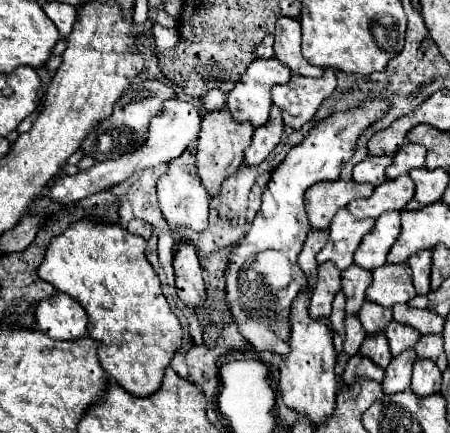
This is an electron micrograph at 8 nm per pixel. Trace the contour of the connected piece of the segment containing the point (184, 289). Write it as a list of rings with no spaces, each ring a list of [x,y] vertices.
[[[179,242],[177,248],[173,248],[173,268],[179,300],[183,300],[185,306],[195,308],[201,300],[205,300],[206,288],[201,276],[201,264],[191,242]]]

